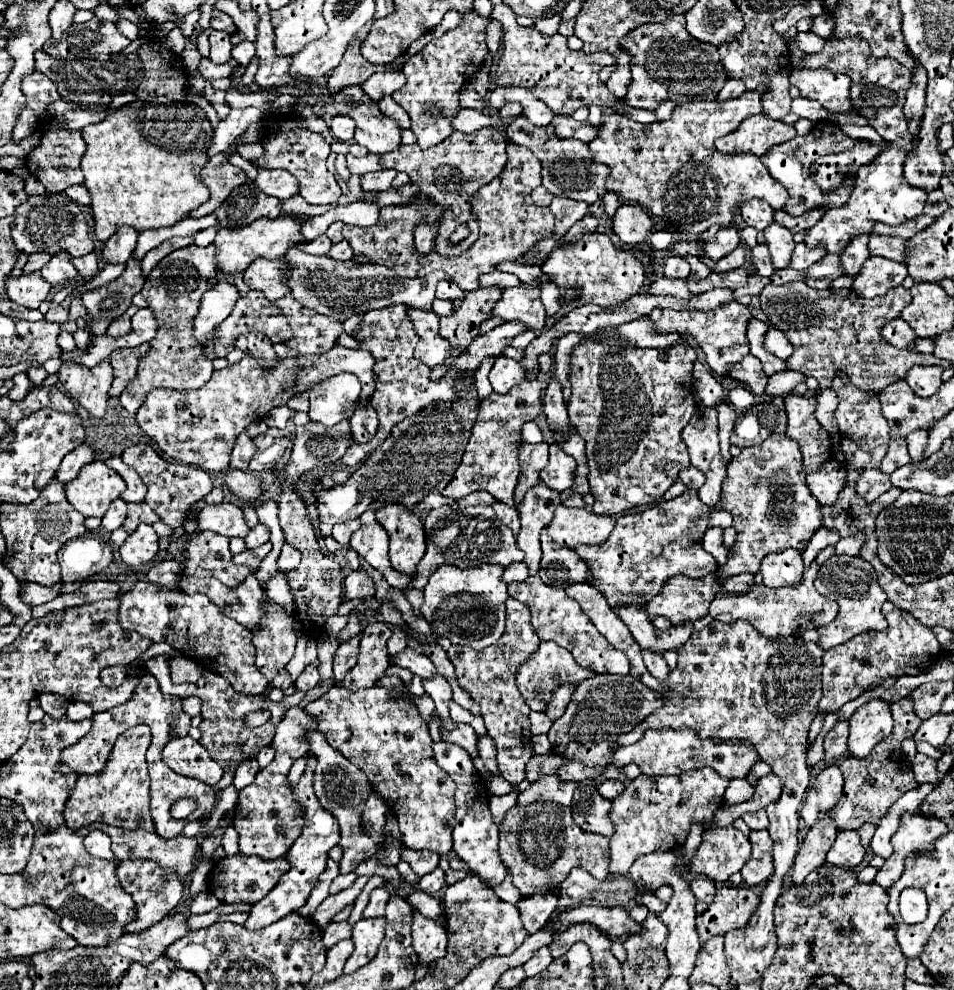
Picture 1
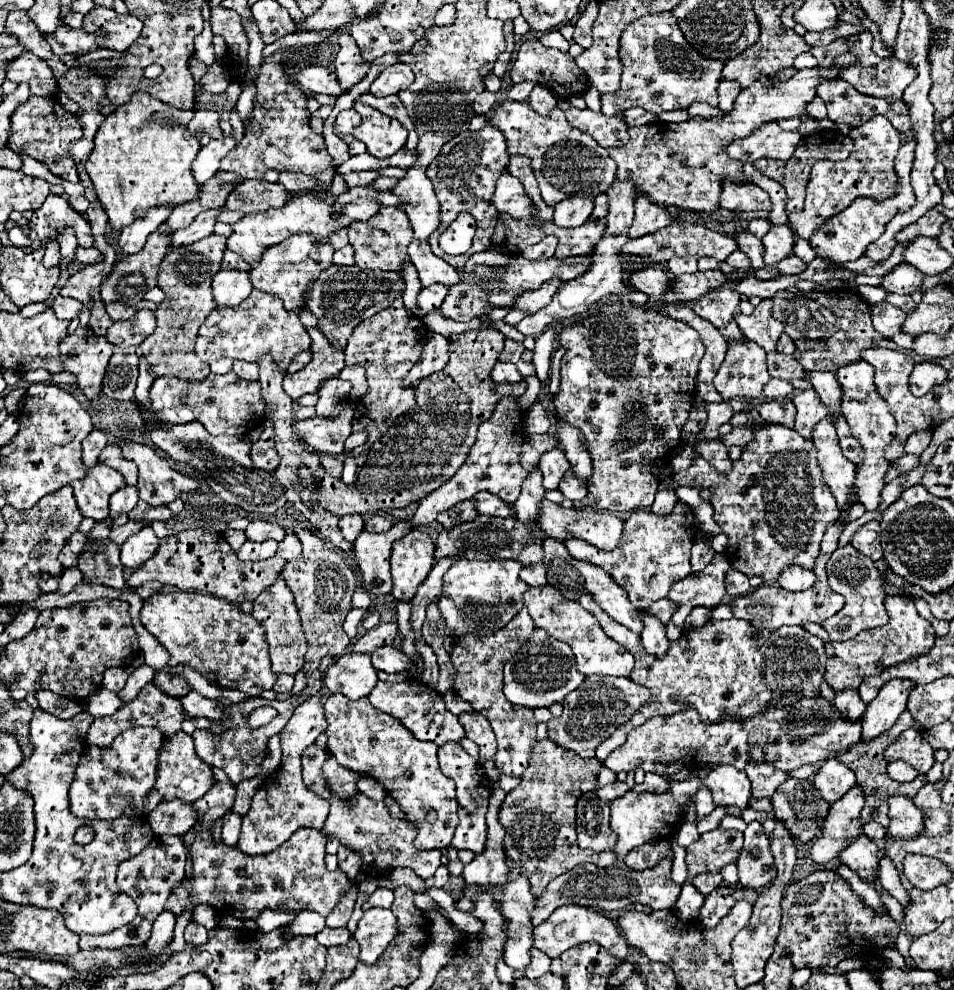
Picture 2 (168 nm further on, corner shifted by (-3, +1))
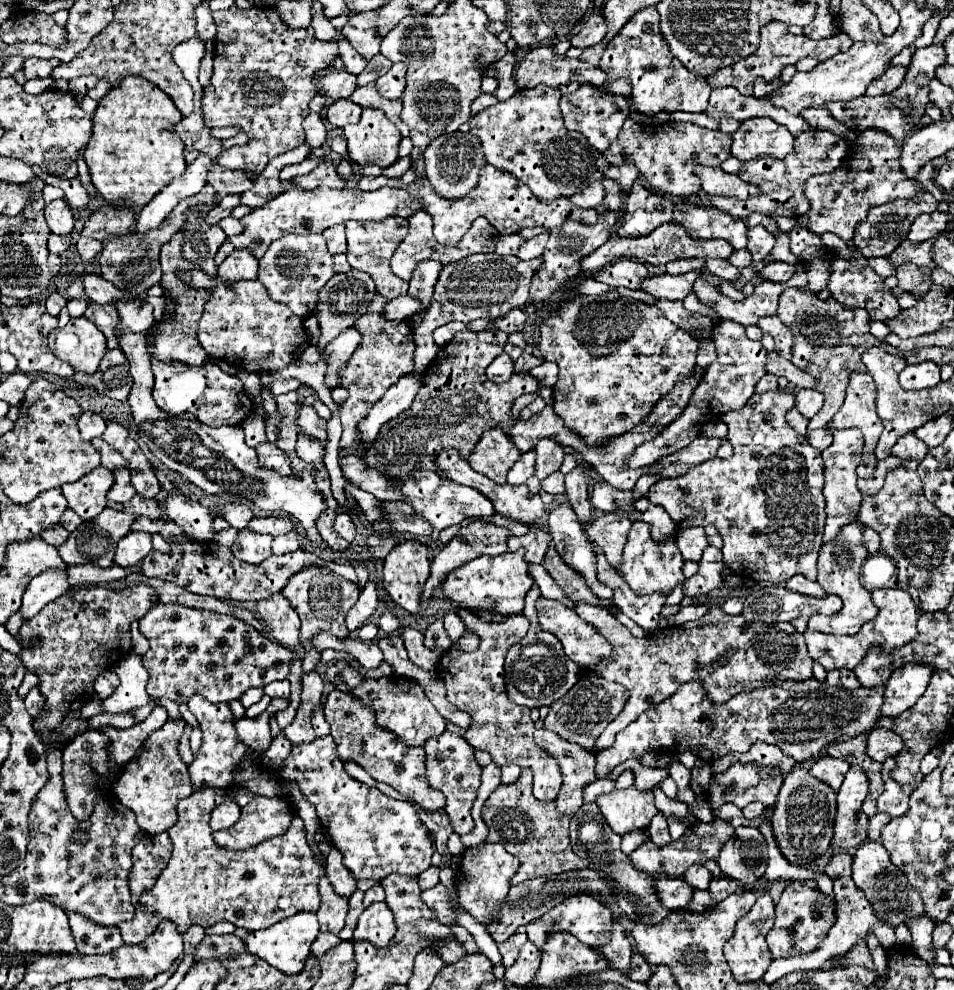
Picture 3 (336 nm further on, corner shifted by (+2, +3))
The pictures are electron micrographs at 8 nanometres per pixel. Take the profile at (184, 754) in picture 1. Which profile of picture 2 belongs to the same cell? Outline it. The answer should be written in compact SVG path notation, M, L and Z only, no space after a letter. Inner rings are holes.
M179 730L177 734L169 736L165 740L165 744L161 746L161 752L157 758L157 782L155 782L153 790L149 792L149 796L145 798L145 814L155 810L159 806L159 802L163 802L163 800L179 798L179 800L185 800L187 804L193 804L209 790L209 784L213 784L211 768L203 760L199 760L197 754L193 752L191 736Z

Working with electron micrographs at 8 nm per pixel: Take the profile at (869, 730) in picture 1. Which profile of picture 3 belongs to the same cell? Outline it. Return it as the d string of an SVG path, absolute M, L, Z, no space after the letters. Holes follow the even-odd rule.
M908 664L894 670L884 686L884 704L880 716L898 716L908 710L926 690L932 670L920 664Z

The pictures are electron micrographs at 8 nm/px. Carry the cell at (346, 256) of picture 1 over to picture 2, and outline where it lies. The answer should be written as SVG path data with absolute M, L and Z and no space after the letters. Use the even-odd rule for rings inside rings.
M345 246L345 248L341 248L341 250L335 250L333 262L335 262L337 266L351 266L351 264L353 264L353 248L351 248L351 246Z

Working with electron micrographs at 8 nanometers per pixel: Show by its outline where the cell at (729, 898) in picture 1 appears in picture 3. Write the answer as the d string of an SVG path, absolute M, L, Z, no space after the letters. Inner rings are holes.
M712 878L708 892L712 896L712 904L710 906L716 906L724 898L728 898L730 894L738 894L738 892L742 894L742 892L746 892L746 888L742 888L740 882L732 880L732 878Z

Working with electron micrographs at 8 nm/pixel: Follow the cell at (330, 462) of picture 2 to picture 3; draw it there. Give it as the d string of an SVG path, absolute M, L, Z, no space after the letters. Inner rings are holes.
M300 434L298 436L298 444L296 444L296 454L304 462L318 462L324 456L324 444L320 444L316 440L310 440L308 436Z

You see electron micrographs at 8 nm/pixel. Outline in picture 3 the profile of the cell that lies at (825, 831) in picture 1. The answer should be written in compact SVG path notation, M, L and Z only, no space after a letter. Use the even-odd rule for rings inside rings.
M852 766L838 790L838 812L834 820L834 836L832 836L832 850L852 850L860 842L866 840L866 828L868 828L868 816L862 812L862 802L868 794L868 778L864 770Z

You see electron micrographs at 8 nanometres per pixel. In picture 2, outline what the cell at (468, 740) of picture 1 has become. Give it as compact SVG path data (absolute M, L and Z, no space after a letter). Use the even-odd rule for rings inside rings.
M407 678L401 684L391 684L391 682L377 682L377 686L373 688L373 692L367 696L369 702L385 712L391 714L393 718L401 720L401 724L413 732L413 736L417 740L429 740L435 742L437 746L443 746L447 742L459 742L461 738L465 738L465 730L459 724L459 720L445 708L445 700L441 694L437 694L433 688L429 688L423 680L417 678Z

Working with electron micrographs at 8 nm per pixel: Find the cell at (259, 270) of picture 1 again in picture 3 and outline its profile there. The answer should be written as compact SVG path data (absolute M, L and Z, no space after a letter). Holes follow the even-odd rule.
M284 234L284 238L272 242L262 256L258 280L276 302L286 304L296 316L306 318L316 308L318 290L332 278L332 274L332 254L328 252L322 234Z

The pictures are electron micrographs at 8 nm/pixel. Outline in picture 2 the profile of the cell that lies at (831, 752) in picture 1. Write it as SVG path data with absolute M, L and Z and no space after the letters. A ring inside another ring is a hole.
M845 688L841 692L835 692L833 704L837 706L837 710L845 712L845 718L849 718L849 720L859 720L867 708L863 704L863 700L859 698L857 688Z

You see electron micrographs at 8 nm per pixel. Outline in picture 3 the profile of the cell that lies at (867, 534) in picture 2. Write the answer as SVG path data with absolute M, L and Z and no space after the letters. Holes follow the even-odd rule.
M864 528L864 546L870 554L876 554L880 548L880 536L876 532L872 532L870 528Z

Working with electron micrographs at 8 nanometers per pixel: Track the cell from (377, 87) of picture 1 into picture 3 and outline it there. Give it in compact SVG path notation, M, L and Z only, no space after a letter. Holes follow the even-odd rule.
M398 62L398 64L394 64L384 76L380 76L380 78L376 80L376 90L378 90L380 96L384 96L384 98L390 98L390 100L392 100L392 98L400 98L404 86L406 86L404 76L406 76L406 66L404 66L402 62Z

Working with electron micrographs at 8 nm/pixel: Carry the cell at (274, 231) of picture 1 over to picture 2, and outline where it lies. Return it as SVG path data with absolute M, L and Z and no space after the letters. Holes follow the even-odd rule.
M299 194L299 196L293 196L283 208L269 208L265 212L253 212L241 218L237 224L233 224L233 234L227 238L227 248L243 256L243 260L251 268L255 268L261 262L261 256L269 246L279 244L291 234L309 232L315 236L329 236L339 228L351 226L353 222L367 222L371 216L379 212L379 208L381 204L375 198L359 198L355 202L345 204L341 210L335 210L333 204L329 204L323 198L317 198L315 194Z

